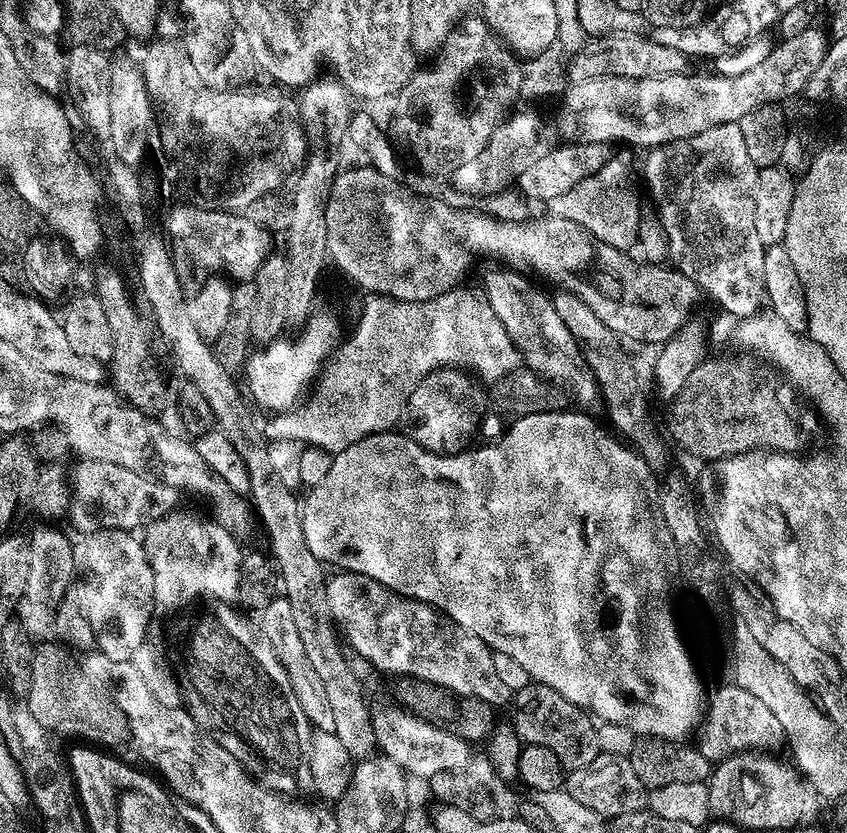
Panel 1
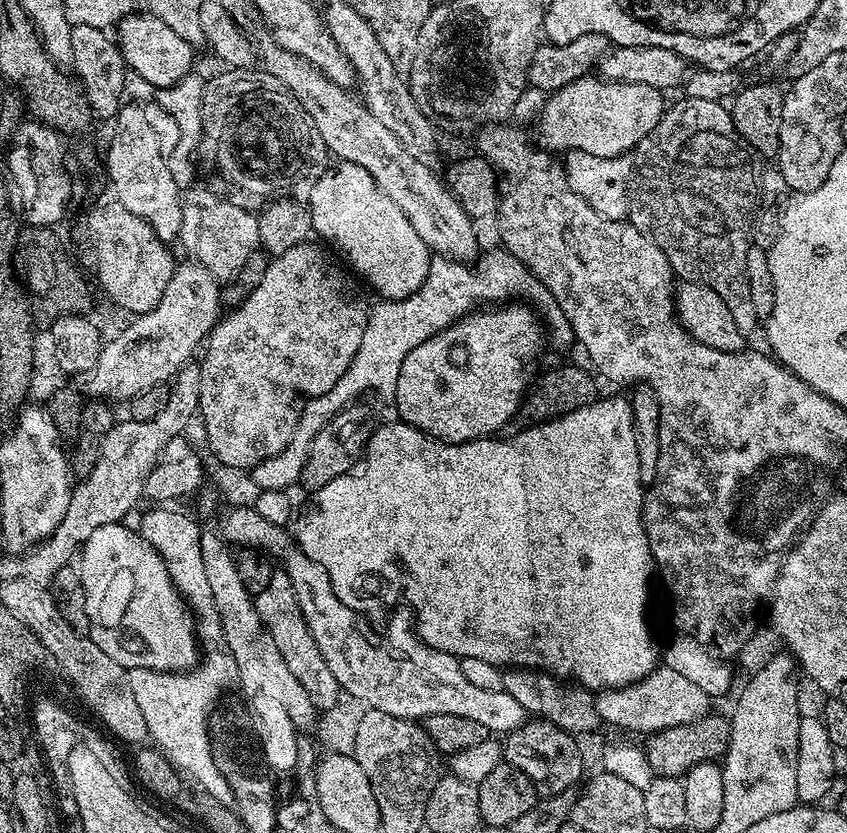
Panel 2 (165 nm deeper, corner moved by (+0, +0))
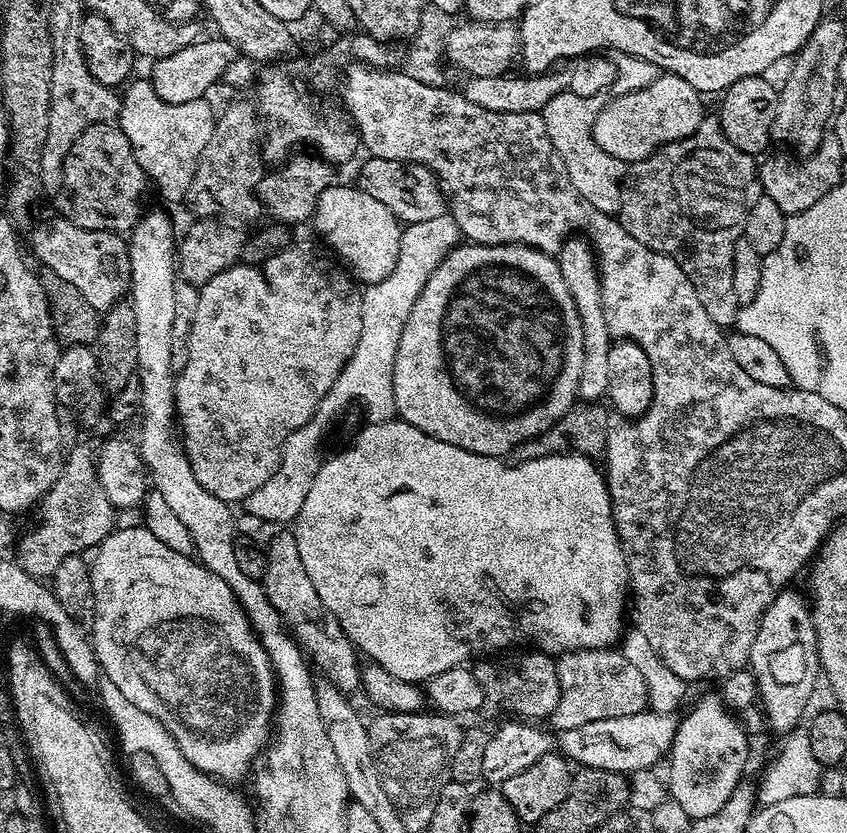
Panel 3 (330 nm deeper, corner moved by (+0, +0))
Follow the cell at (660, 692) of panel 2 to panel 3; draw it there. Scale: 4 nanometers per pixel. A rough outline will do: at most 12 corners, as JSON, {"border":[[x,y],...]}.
{"border":[[619,651],[555,661],[557,733],[641,711],[642,674]]}

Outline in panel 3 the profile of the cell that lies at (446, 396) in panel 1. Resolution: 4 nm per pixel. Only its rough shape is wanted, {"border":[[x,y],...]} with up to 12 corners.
{"border":[[461,243],[398,342],[396,416],[483,456],[577,403],[555,255]]}

